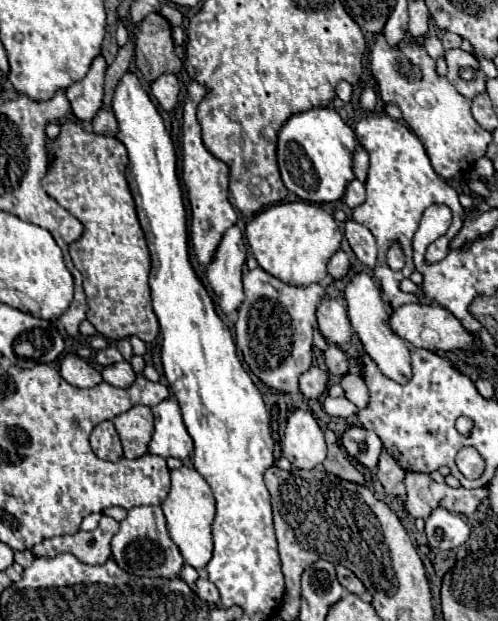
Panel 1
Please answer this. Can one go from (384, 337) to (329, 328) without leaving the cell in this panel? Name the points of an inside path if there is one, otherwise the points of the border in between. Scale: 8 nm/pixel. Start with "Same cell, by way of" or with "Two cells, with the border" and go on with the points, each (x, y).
Two cells, with the border (342, 298), (347, 308), (347, 315), (350, 319), (350, 324), (353, 328), (353, 333)

